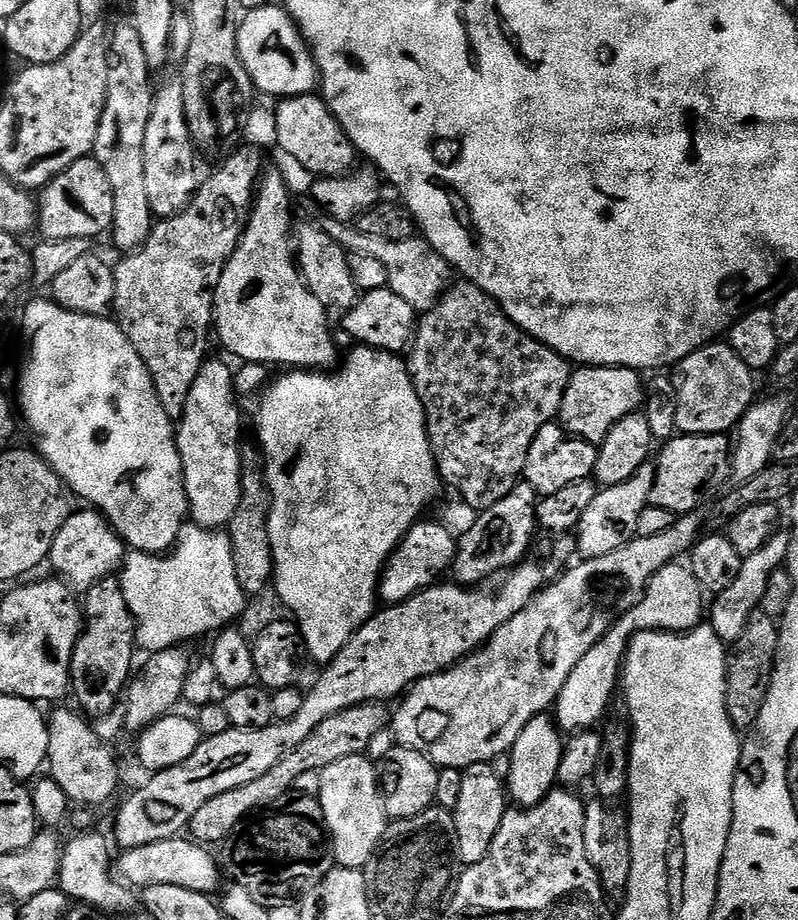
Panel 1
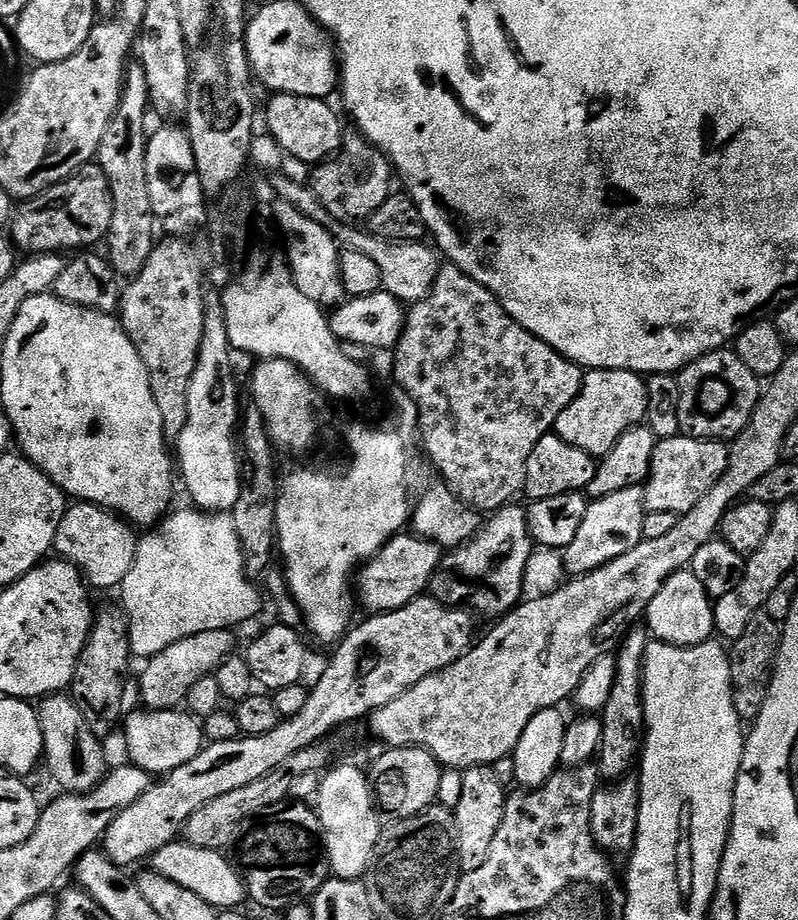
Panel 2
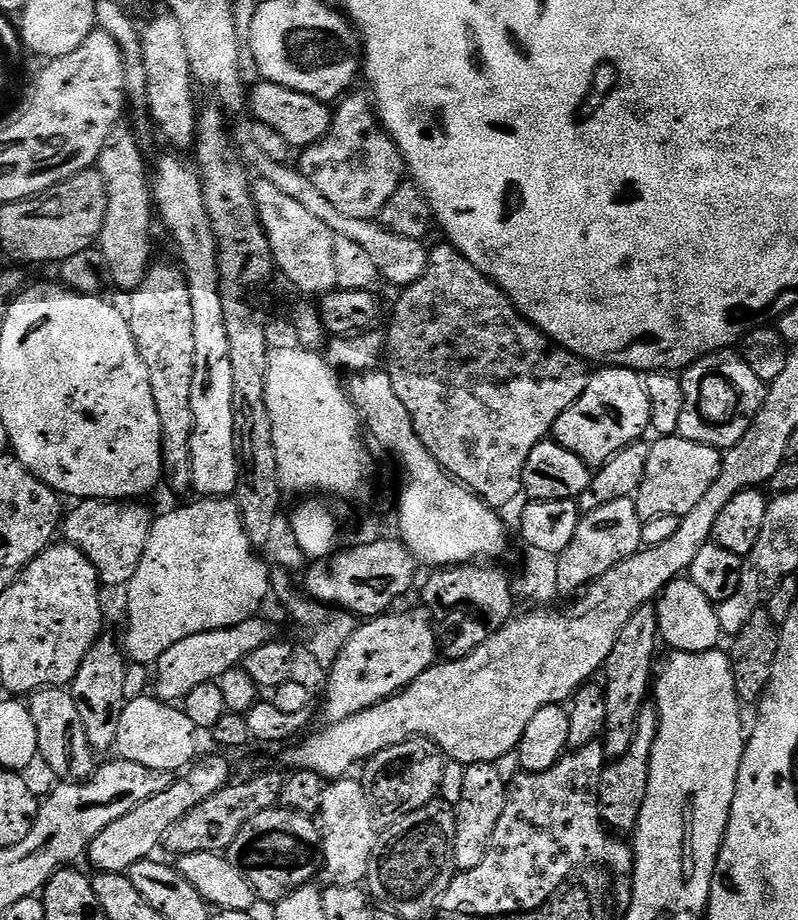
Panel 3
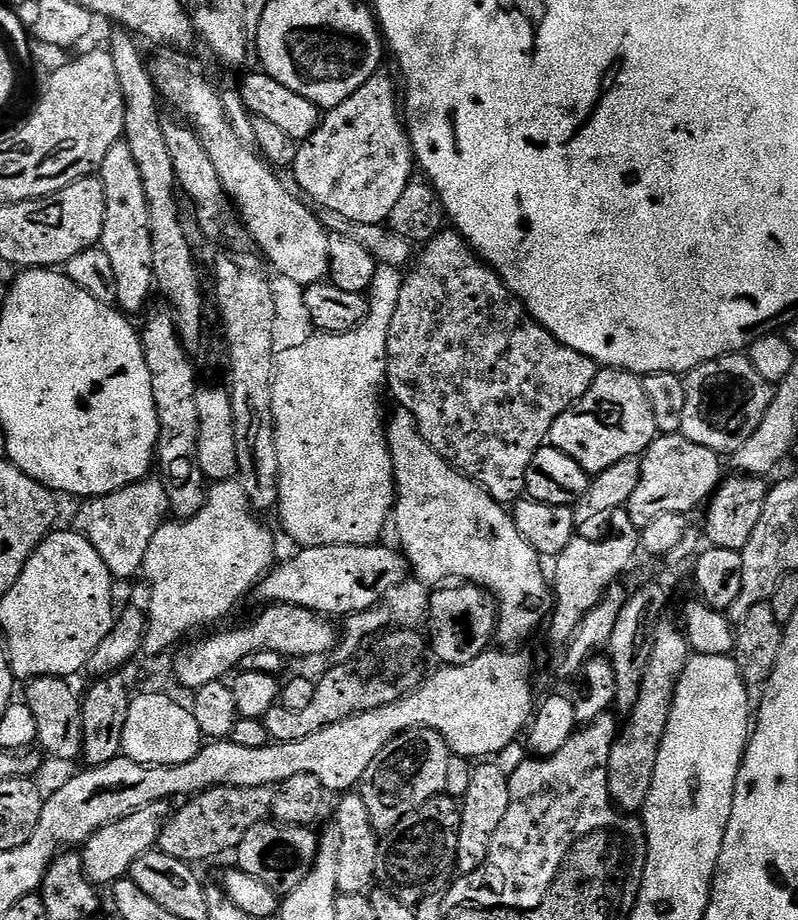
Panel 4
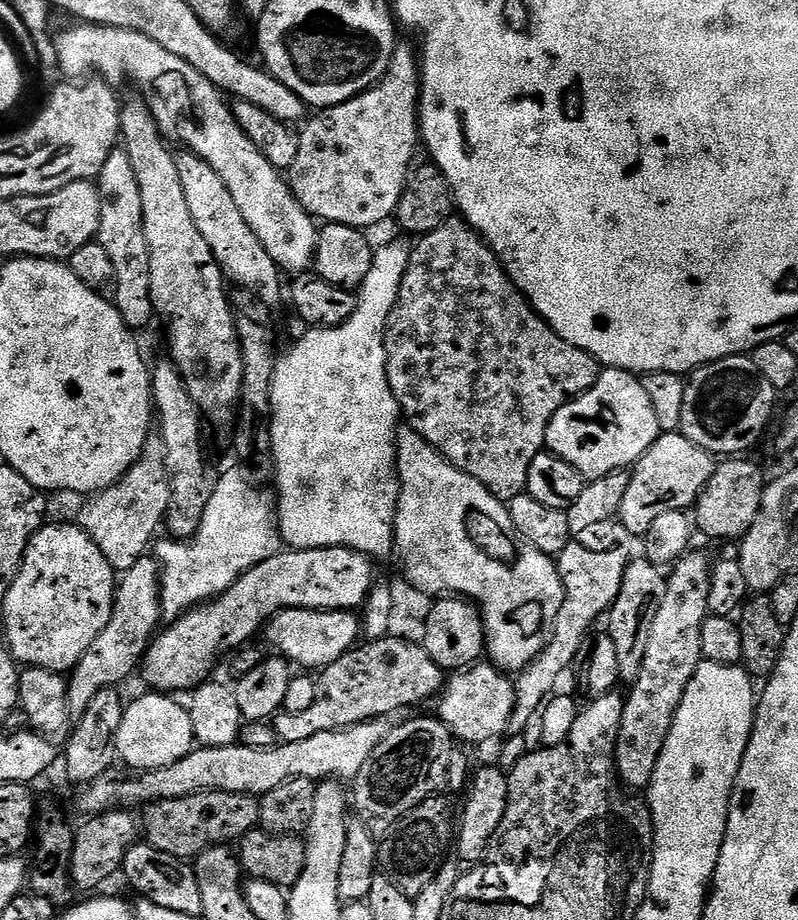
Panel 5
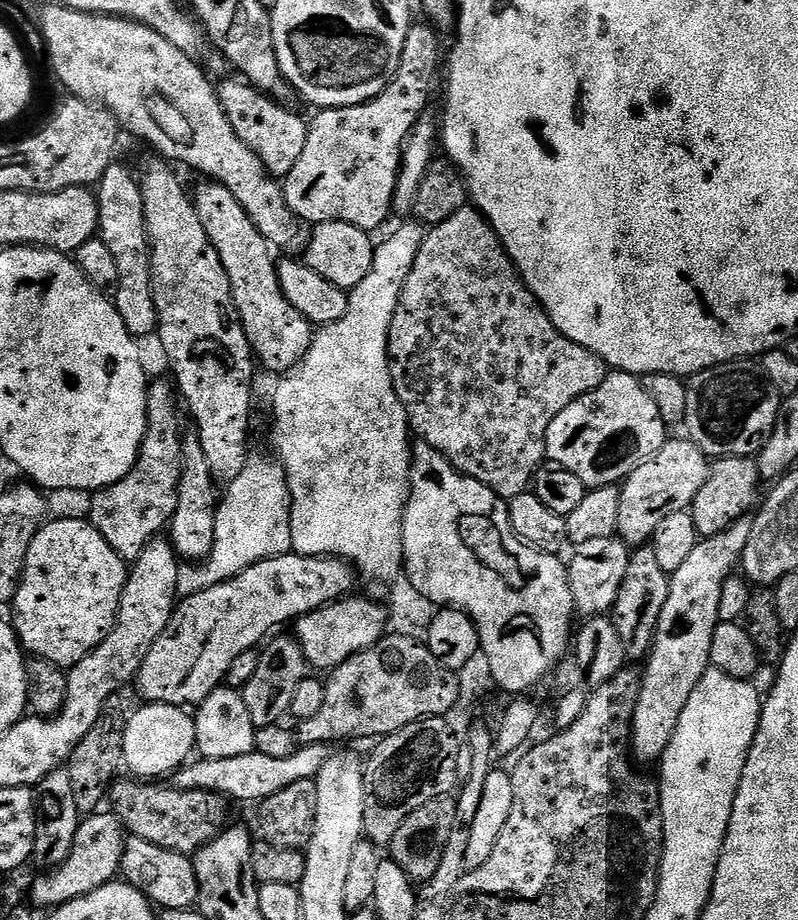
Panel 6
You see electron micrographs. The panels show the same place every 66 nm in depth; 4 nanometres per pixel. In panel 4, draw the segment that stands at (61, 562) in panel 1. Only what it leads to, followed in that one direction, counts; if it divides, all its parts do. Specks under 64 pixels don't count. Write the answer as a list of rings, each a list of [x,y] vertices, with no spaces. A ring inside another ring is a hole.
[[[145,478],[105,496],[85,499],[76,512],[75,531],[86,536],[98,550],[98,558],[106,562],[106,570],[117,580],[139,577],[144,567],[150,538],[169,519],[168,495],[159,479]]]

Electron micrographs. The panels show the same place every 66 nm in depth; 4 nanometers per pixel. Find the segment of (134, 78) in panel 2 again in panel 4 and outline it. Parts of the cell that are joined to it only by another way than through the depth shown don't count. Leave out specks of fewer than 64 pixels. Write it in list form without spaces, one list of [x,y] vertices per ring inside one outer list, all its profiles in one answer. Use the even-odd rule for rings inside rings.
[[[122,142],[110,146],[106,158],[102,158],[98,175],[102,182],[102,190],[106,190],[106,218],[102,226],[99,247],[106,250],[107,256],[110,257],[110,267],[114,269],[116,304],[119,311],[125,314],[140,311],[143,313],[149,307],[147,304],[152,296],[152,288],[154,292],[156,278],[152,269],[154,246],[150,234],[146,190],[142,190],[142,178],[138,175],[138,165],[134,163],[134,154],[130,154],[130,146]]]

